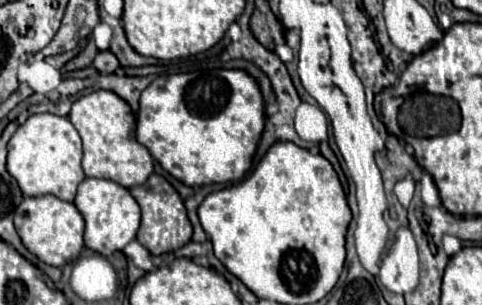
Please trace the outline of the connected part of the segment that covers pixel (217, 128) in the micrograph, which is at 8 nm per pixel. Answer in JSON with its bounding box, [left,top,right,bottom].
[136,69,264,185]

